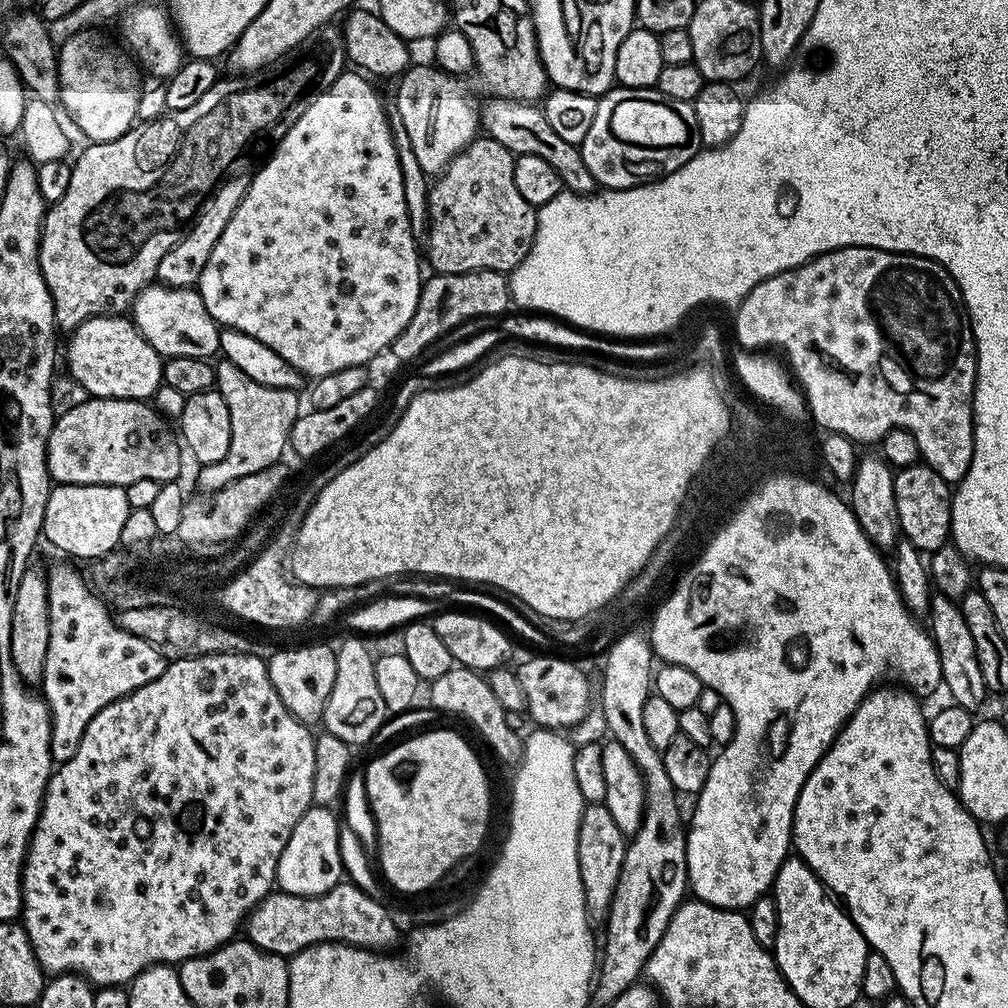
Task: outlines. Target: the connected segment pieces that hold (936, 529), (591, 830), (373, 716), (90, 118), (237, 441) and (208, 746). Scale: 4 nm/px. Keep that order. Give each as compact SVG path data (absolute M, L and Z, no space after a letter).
M917 462L894 472L894 506L896 507L896 523L898 532L922 554L931 554L949 543L952 534L952 494L949 481L942 478L929 464Z
M585 803L582 818L578 822L578 870L582 878L584 904L593 921L603 921L607 917L608 908L612 904L612 895L622 870L625 847L624 832L618 830L618 825L614 823L614 817L608 807L604 803Z
M352 634L349 640L344 640L340 648L335 649L336 665L334 666L334 686L330 686L330 698L326 702L323 727L334 738L342 738L350 746L364 744L384 724L386 709L382 702L382 693L378 691L378 682L374 675L376 656L360 640L361 637Z
M96 30L79 32L58 48L60 104L92 142L113 140L134 127L142 91L137 65L123 51L111 48L98 33Z
M221 359L219 363L215 365L214 388L222 394L226 410L230 410L230 450L226 450L226 458L199 469L199 487L205 492L213 492L246 474L258 474L258 470L266 470L266 466L281 463L283 456L280 455L289 447L288 435L302 412L293 389L262 386L262 382L254 382L254 378L242 374L242 370L228 360Z
M210 654L209 656L188 656L185 660L173 660L165 667L164 673L154 682L146 682L138 690L123 696L121 700L110 702L86 726L86 734L82 734L82 742L78 742L78 750L74 750L74 758L70 758L64 764L59 765L53 771L52 777L48 779L48 785L44 791L44 801L40 807L40 817L36 828L32 832L32 838L28 842L28 854L24 858L24 871L20 873L22 882L22 923L26 934L30 938L30 946L38 958L40 967L48 974L63 974L75 972L77 976L83 976L93 986L128 986L136 979L136 975L143 972L145 968L153 964L179 965L189 960L191 956L207 956L208 953L221 948L223 944L229 943L241 931L242 925L247 921L249 914L259 906L273 891L276 884L276 871L278 862L282 858L282 850L286 850L286 842L290 842L290 834L294 826L313 807L312 791L314 790L314 732L309 725L303 724L286 706L282 706L282 698L278 698L278 690L274 690L274 682L270 682L268 665L261 657L248 654Z

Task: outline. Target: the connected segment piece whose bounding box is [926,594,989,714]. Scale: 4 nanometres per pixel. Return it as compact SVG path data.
M939 594L933 595L928 607L926 624L932 640L936 643L940 659L940 679L943 687L948 687L948 692L952 695L949 696L951 703L962 706L967 712L979 713L979 708L984 704L984 696L989 695L989 690L982 678L982 669L978 666L974 638L966 626L966 618L962 618L959 603Z

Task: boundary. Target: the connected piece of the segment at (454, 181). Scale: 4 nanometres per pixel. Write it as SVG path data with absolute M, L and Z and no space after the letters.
M477 138L472 143L466 145L459 154L448 163L448 167L431 181L428 190L428 227L426 237L428 236L428 256L426 252L426 264L432 267L431 271L436 274L458 274L459 272L477 272L478 270L494 270L495 272L511 273L512 269L519 266L522 258L530 250L534 242L536 233L536 213L537 209L522 194L518 194L518 186L514 186L514 162L516 157L506 146L502 146L497 140L491 138Z

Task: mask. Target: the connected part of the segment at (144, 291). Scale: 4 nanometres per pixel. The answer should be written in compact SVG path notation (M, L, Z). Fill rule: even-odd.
M153 282L147 288L141 288L136 296L130 319L162 358L181 356L207 360L220 352L221 325L208 313L196 288L168 288Z

